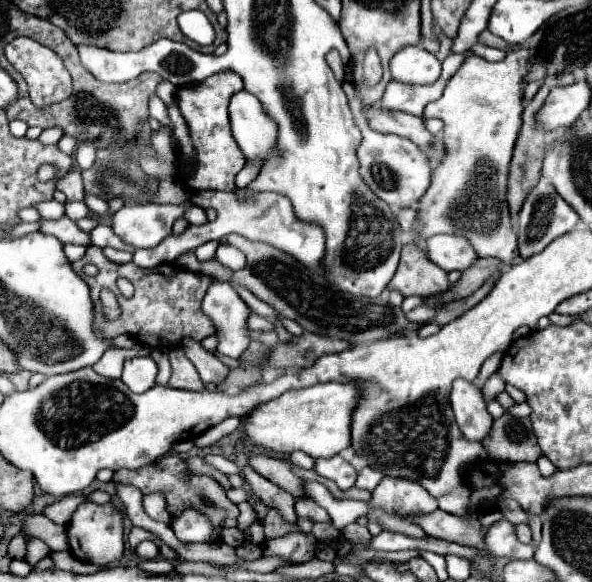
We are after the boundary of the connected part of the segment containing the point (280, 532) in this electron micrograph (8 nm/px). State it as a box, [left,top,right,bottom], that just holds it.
[264,508,300,540]

